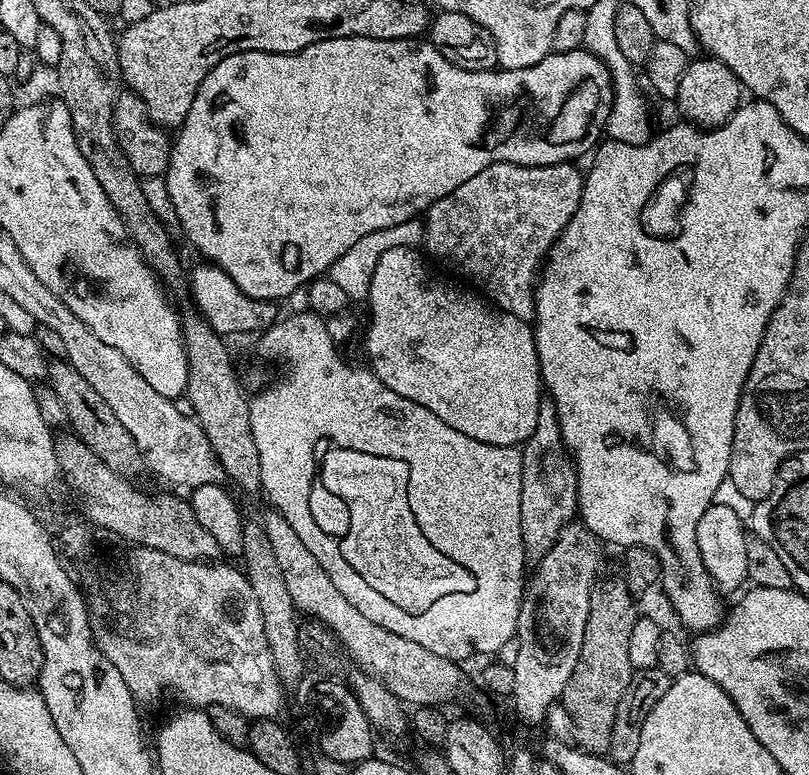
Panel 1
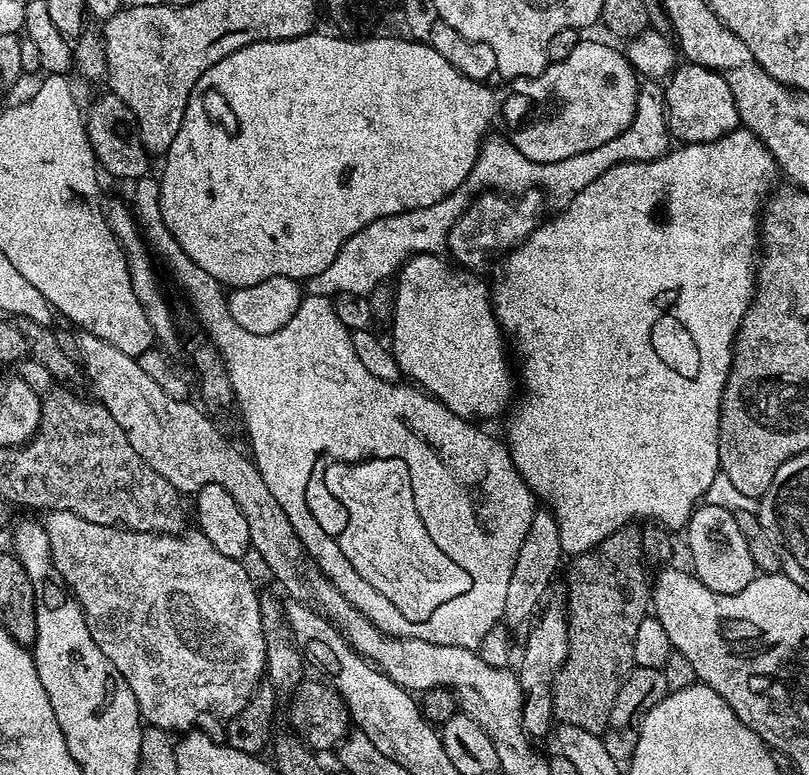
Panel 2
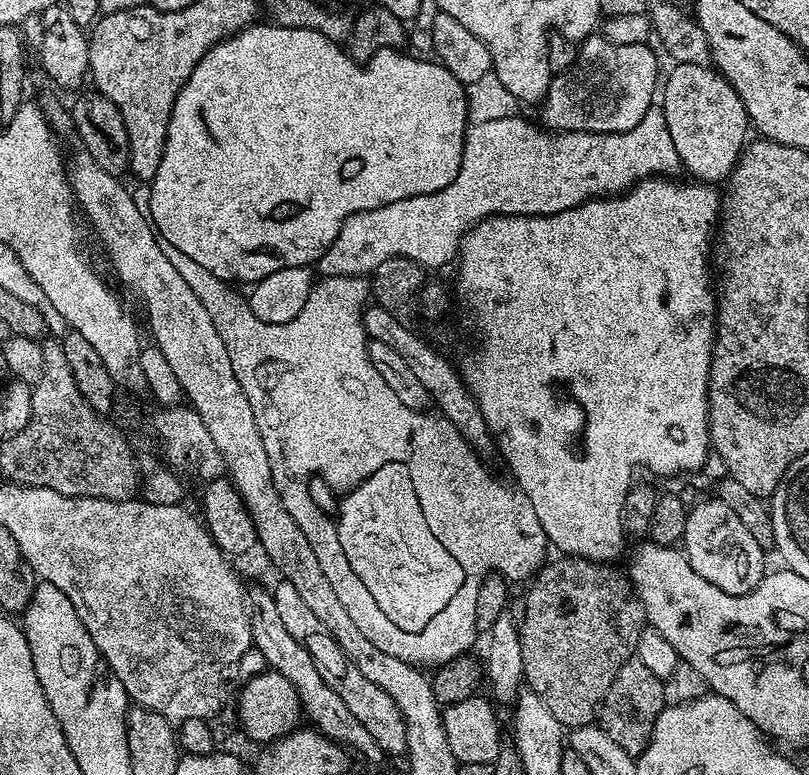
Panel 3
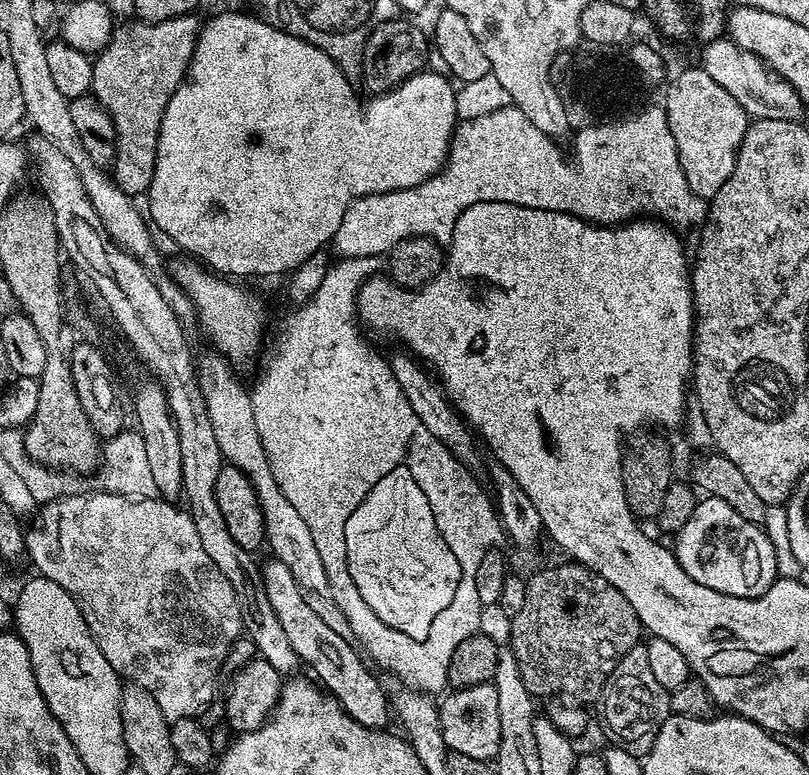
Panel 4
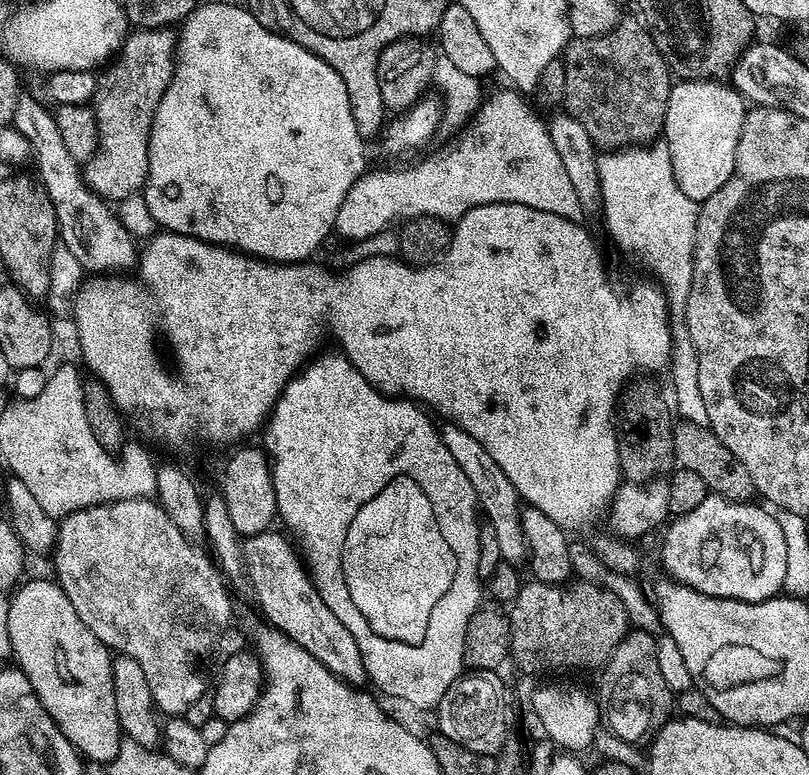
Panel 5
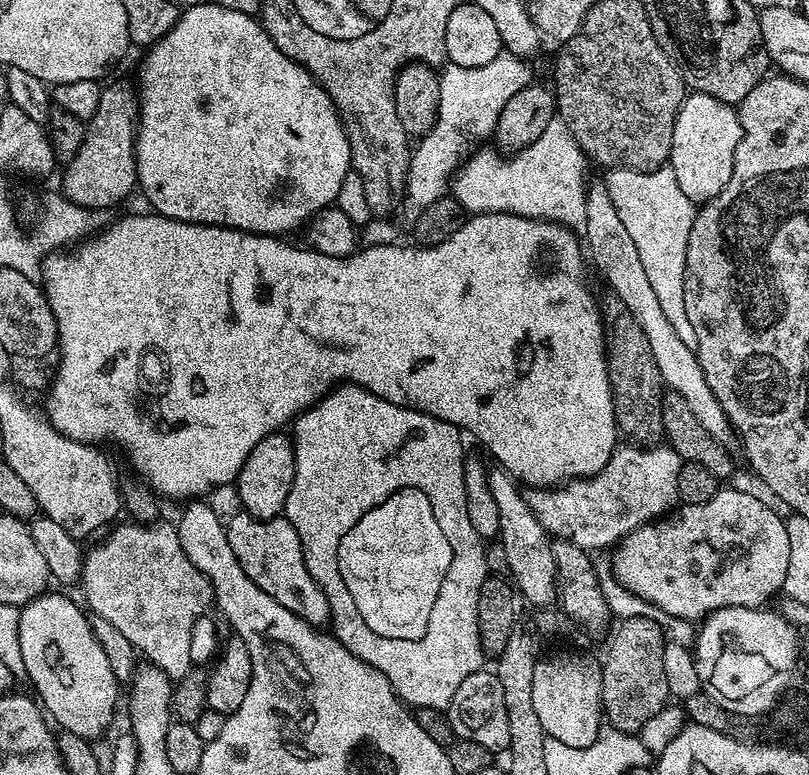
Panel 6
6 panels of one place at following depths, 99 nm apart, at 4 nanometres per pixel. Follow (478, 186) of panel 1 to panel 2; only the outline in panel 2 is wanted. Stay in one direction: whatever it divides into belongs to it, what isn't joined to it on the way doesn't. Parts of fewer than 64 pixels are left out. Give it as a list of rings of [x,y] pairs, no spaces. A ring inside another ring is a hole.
[[[485,190],[475,197],[465,208],[464,213],[460,215],[454,222],[454,226],[448,231],[448,239],[446,241],[447,251],[452,251],[451,259],[455,261],[459,267],[469,270],[480,270],[480,267],[491,258],[495,252],[499,254],[507,253],[516,247],[517,244],[526,239],[536,227],[542,222],[545,215],[544,204],[546,200],[539,191],[522,192],[519,194],[505,194],[503,192],[493,192]]]

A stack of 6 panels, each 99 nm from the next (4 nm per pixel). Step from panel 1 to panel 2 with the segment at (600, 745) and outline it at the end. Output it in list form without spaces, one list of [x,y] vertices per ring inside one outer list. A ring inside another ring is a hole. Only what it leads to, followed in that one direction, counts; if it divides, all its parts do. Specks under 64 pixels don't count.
[[[631,523],[614,530],[614,534],[595,544],[589,552],[579,553],[568,568],[568,653],[552,680],[552,710],[559,723],[600,734],[610,722],[610,710],[614,698],[618,698],[620,683],[634,667],[636,631],[650,612],[650,584],[644,581],[646,561],[641,548],[640,528]]]

